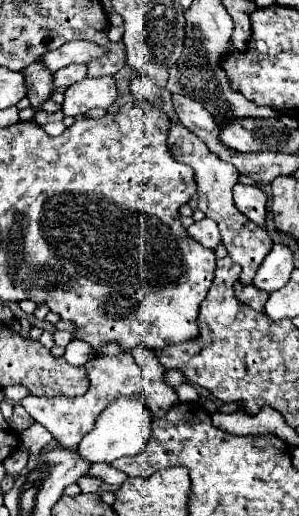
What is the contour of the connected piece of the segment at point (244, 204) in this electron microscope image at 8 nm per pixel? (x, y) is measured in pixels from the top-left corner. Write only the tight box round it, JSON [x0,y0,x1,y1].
[233,183,267,227]

